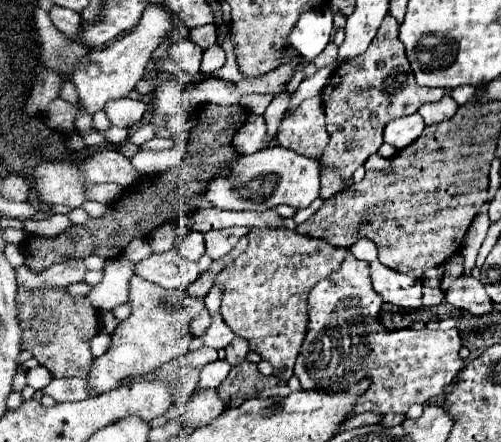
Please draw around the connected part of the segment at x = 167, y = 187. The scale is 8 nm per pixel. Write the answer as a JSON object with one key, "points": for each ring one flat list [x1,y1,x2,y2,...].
{"points":[[207,104,205,110,201,112,199,116,199,124,191,130,191,136,189,136,189,144,187,144,187,152,189,156,183,158,183,166,175,166,173,170,165,172,163,174,155,174,155,176,141,176,139,178,139,184,135,184,133,188,129,188,125,192,125,196,121,200,117,200,113,206,109,206,109,210,101,216,101,218,89,218,85,224,79,224,79,226,69,226,63,234,55,236,55,238,41,238,41,236,35,236,35,248,25,248,23,254,25,254,25,264,33,270,33,272,41,272,45,268,49,268,51,264,57,264,57,262,63,262,63,260,69,260,69,258,87,258,91,254,99,256,99,258,117,258,123,254,125,246,135,240,135,238,147,238,151,234,151,230,155,230,157,226,161,226,163,222,175,222,175,220,181,220,185,216,189,216,191,212,199,210,199,208,211,208,211,204,205,202,203,198,203,190,209,182,209,178,215,176,215,172,219,172,219,168,227,162,227,160,233,160,237,154,235,154,235,148,231,146,231,140,233,140,233,134,245,124,247,120,247,112,241,108,241,106,217,106,217,104]]}

